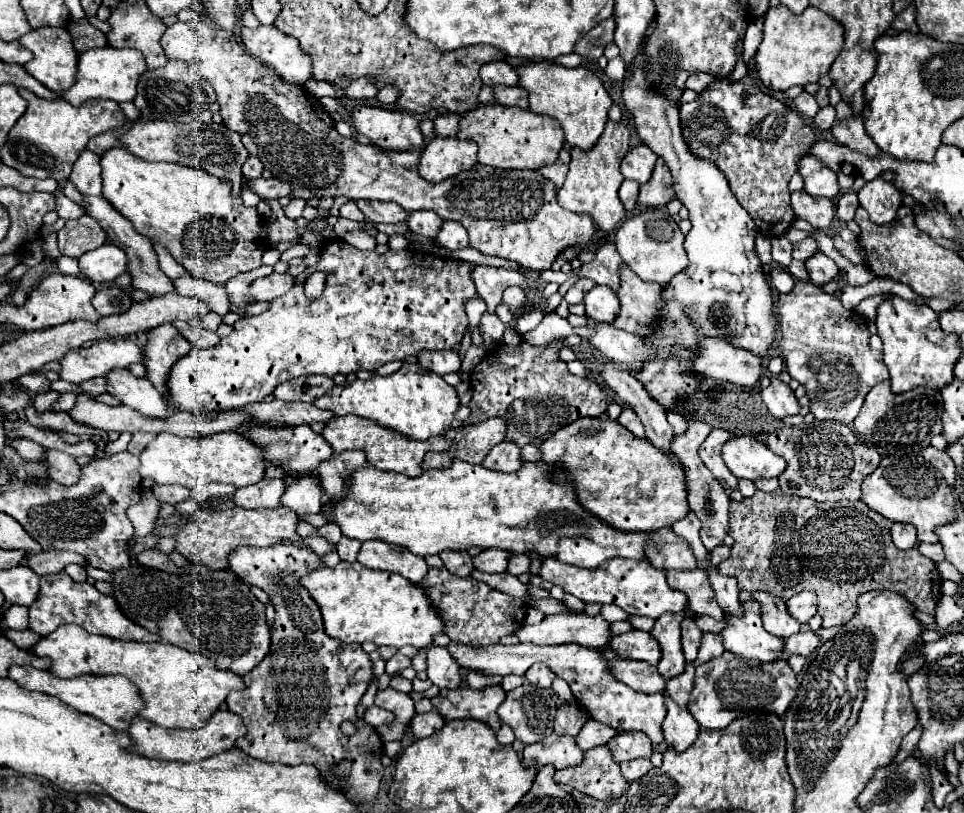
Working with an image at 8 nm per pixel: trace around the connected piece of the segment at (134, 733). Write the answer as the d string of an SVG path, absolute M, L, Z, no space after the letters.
M216 710L212 718L208 718L208 722L196 730L168 730L168 728L160 728L148 720L138 720L138 718L134 718L134 722L130 722L130 728L128 728L128 736L132 740L132 746L130 746L132 752L138 752L150 758L164 758L164 760L178 760L178 762L204 760L222 750L230 750L234 748L236 738L244 734L246 734L246 726L242 718L238 718L230 710Z

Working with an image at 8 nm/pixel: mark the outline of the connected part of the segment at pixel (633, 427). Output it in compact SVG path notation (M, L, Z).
M626 406L626 408L622 410L622 414L618 416L618 422L620 422L622 426L626 426L636 438L644 438L644 426L642 426L640 418L634 414L634 410L630 410L630 406Z

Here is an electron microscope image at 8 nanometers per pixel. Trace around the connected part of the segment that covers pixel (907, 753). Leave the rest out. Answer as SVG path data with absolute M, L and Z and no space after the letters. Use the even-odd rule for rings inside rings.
M918 724L912 732L908 732L908 734L904 736L904 740L902 740L902 744L900 744L900 750L898 750L898 754L896 754L896 762L904 762L906 758L910 758L910 756L914 754L914 750L916 750L916 746L918 746L920 734L922 734L922 726Z

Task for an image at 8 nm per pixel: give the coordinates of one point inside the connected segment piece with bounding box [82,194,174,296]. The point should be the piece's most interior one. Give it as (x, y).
(142, 261)

